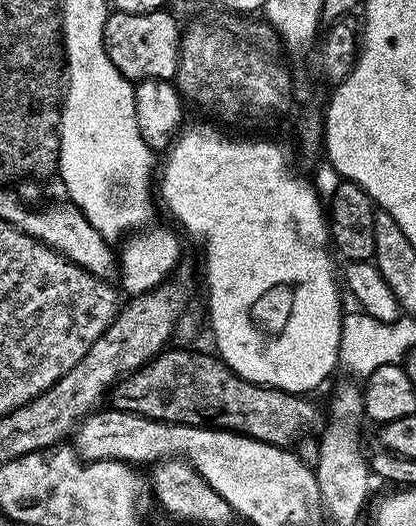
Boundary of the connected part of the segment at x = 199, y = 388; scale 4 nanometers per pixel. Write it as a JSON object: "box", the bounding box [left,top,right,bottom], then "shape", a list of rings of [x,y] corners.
{"box":[108,347,323,447],"shape":[[[190,347],[174,348],[163,349],[158,356],[151,359],[149,365],[142,366],[135,373],[127,373],[121,381],[111,385],[108,394],[109,408],[125,413],[139,413],[142,417],[151,417],[154,421],[167,421],[169,425],[215,425],[269,445],[283,447],[293,446],[307,435],[323,428],[323,410],[321,413],[317,403],[309,401],[309,396],[274,389],[270,385],[257,385],[255,381],[244,379],[236,371],[229,369],[226,362],[217,355],[209,357],[206,353],[193,353]]]}

